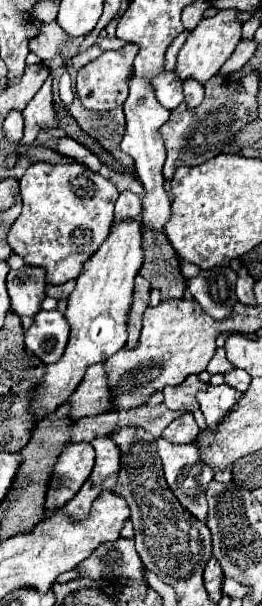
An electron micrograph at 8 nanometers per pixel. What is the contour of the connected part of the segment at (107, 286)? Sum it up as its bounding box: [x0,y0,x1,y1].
[30,221,142,421]

